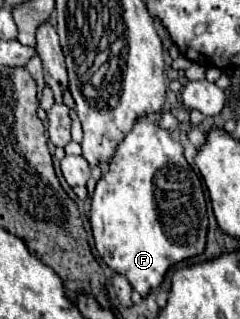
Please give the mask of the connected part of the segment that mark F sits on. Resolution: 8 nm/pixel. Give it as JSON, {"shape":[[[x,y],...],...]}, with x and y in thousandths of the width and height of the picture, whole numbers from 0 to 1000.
{"shape":[[[583,370],[567,382],[558,408],[533,414],[517,445],[492,458],[458,533],[408,564],[375,646],[375,702],[417,809],[467,846],[525,865],[542,897],[583,928],[608,928],[633,903],[658,903],[725,828],[850,790],[867,677],[842,571],[775,508],[758,451],[725,439],[708,414],[675,408],[633,370]]]}

